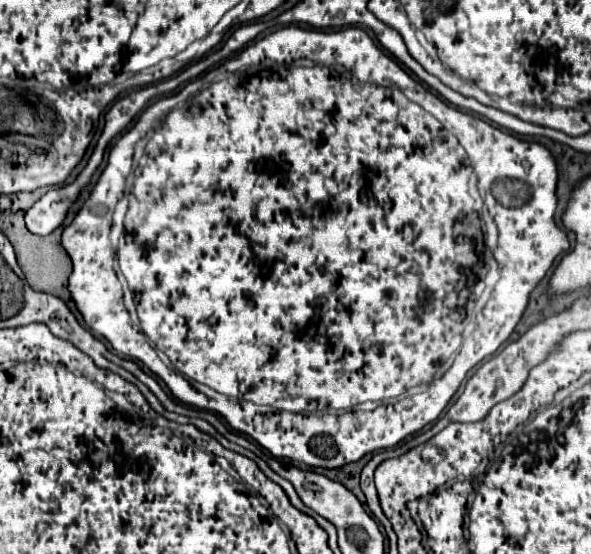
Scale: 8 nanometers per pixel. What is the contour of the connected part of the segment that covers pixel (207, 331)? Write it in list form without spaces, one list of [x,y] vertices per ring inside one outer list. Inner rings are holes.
[[[294,24],[285,26],[284,29],[278,29],[278,31],[270,33],[270,35],[266,35],[262,41],[258,41],[258,43],[254,43],[254,45],[246,47],[246,49],[244,49],[242,53],[238,53],[234,59],[226,61],[226,63],[222,65],[222,69],[226,69],[226,71],[228,71],[228,69],[236,69],[238,65],[240,65],[240,67],[246,67],[246,69],[244,69],[244,71],[230,73],[230,75],[228,75],[228,77],[224,77],[222,81],[212,83],[208,89],[192,91],[192,83],[190,83],[182,93],[172,95],[172,97],[166,97],[166,99],[162,99],[158,105],[154,105],[154,107],[150,107],[150,109],[146,109],[146,111],[144,111],[146,119],[154,119],[154,117],[156,117],[158,121],[150,121],[150,125],[142,125],[142,129],[140,129],[140,131],[144,131],[144,129],[152,127],[152,129],[154,129],[154,135],[152,135],[152,139],[146,143],[146,149],[144,149],[144,155],[142,155],[142,157],[140,157],[140,161],[138,161],[138,167],[134,167],[134,169],[132,169],[132,157],[134,157],[134,155],[120,155],[120,169],[112,169],[112,171],[108,171],[108,165],[106,165],[106,169],[100,173],[100,181],[98,181],[98,183],[100,183],[100,193],[98,193],[98,183],[96,183],[96,185],[92,187],[92,191],[90,191],[88,199],[86,199],[86,201],[82,203],[82,207],[78,209],[78,213],[76,213],[74,221],[72,221],[70,225],[66,225],[66,227],[64,227],[64,231],[62,231],[62,247],[66,247],[66,253],[70,255],[70,259],[72,259],[72,263],[74,263],[74,271],[72,271],[72,275],[70,275],[70,283],[68,283],[68,291],[70,291],[70,295],[72,295],[72,301],[74,301],[74,305],[76,305],[76,309],[82,313],[82,317],[84,317],[86,325],[88,325],[90,329],[94,329],[98,335],[106,337],[106,341],[114,347],[114,351],[116,351],[118,355],[124,355],[124,357],[136,359],[136,361],[140,361],[142,365],[146,365],[154,375],[158,375],[158,377],[168,385],[168,389],[172,391],[172,395],[174,395],[178,401],[182,401],[182,403],[186,403],[186,405],[194,405],[194,407],[198,407],[198,409],[208,409],[208,411],[216,411],[216,413],[220,413],[220,415],[226,419],[228,426],[232,430],[234,429],[237,433],[246,434],[248,437],[252,437],[252,439],[254,439],[254,441],[258,441],[264,449],[268,449],[274,457],[286,457],[286,459],[292,459],[292,461],[296,461],[296,463],[300,463],[300,465],[306,465],[306,467],[338,469],[338,467],[344,467],[346,463],[352,463],[352,461],[362,459],[362,455],[366,455],[366,453],[372,453],[372,451],[378,451],[378,449],[394,447],[394,445],[398,445],[400,441],[404,441],[408,435],[414,435],[414,433],[418,433],[422,427],[426,427],[428,423],[436,421],[436,419],[440,417],[440,413],[444,411],[444,407],[448,405],[448,401],[452,399],[452,395],[458,391],[458,387],[460,387],[460,383],[464,381],[464,377],[467,376],[465,380],[467,380],[468,383],[468,379],[470,379],[470,377],[480,369],[478,363],[480,363],[482,359],[486,359],[486,357],[492,359],[492,357],[494,357],[494,355],[498,355],[498,353],[500,353],[508,343],[514,343],[514,341],[511,340],[509,342],[504,341],[510,337],[510,333],[514,331],[516,323],[522,319],[522,315],[524,315],[524,311],[526,311],[526,307],[528,307],[530,293],[538,287],[538,283],[542,281],[542,277],[546,275],[546,271],[550,269],[550,265],[554,263],[554,259],[556,259],[558,255],[566,253],[566,251],[568,251],[568,247],[570,247],[570,243],[568,243],[568,235],[566,235],[566,233],[556,225],[556,221],[554,221],[554,213],[556,213],[556,207],[558,207],[558,197],[556,197],[558,167],[556,167],[556,161],[554,161],[552,153],[550,153],[546,147],[542,147],[541,144],[532,141],[525,141],[524,139],[518,139],[518,133],[508,131],[508,129],[504,129],[504,127],[499,127],[504,130],[500,131],[500,129],[498,129],[498,125],[496,125],[496,123],[492,123],[490,119],[486,119],[484,115],[478,115],[478,113],[474,113],[474,111],[460,109],[460,107],[457,107],[458,109],[456,109],[456,107],[453,107],[448,103],[446,104],[442,99],[438,99],[436,95],[432,95],[430,91],[426,91],[426,89],[424,89],[420,83],[416,83],[416,81],[414,81],[414,79],[412,79],[412,77],[410,77],[410,75],[408,75],[408,73],[406,73],[398,63],[394,63],[386,53],[382,53],[382,51],[374,45],[374,41],[366,35],[366,31],[364,31],[364,29],[361,29],[356,25],[348,26],[344,28],[344,30],[328,30],[328,32],[323,29],[302,29],[301,26]],[[360,79],[382,79],[382,83],[384,83],[384,81],[388,81],[388,83],[396,83],[396,87],[382,85],[382,83],[360,81]],[[130,169],[132,169],[132,185],[128,187],[128,213],[126,213],[126,217],[124,217],[124,235],[122,235],[122,237],[120,237],[120,241],[118,241],[118,265],[120,265],[122,275],[124,275],[124,277],[126,277],[126,281],[128,281],[130,291],[134,293],[134,299],[136,299],[136,305],[138,305],[138,307],[136,307],[136,311],[138,311],[138,319],[140,319],[140,329],[142,329],[142,331],[140,331],[136,325],[132,325],[130,315],[128,315],[128,311],[126,311],[126,307],[124,307],[124,301],[120,301],[120,299],[122,299],[122,287],[120,287],[120,281],[118,281],[116,271],[114,271],[114,261],[116,261],[116,259],[114,259],[114,249],[112,249],[112,245],[110,245],[110,241],[108,241],[108,231],[110,231],[110,221],[112,221],[112,209],[114,209],[114,203],[118,203],[118,199],[120,199],[120,197],[122,197],[122,193],[124,193],[126,177],[128,177]],[[484,202],[487,205],[490,214],[495,219],[494,221],[496,225],[498,225],[498,231],[500,231],[498,247],[496,247],[496,259],[490,250],[490,248],[493,248],[494,246],[485,245],[482,231],[484,221],[481,220],[478,215]],[[476,245],[484,246],[484,253],[482,254],[484,272],[478,272],[478,269],[476,269],[476,263],[478,263],[478,267],[480,267],[480,257],[479,252],[477,252]],[[494,261],[496,263],[497,261],[500,263],[500,275],[502,275],[502,277],[500,277],[500,281],[498,281],[496,289],[493,288],[487,290],[485,289],[486,285],[484,278],[489,271],[488,263],[494,263]],[[148,339],[150,339],[150,341],[152,341],[152,343],[154,343],[162,353],[166,353],[166,355],[168,355],[168,359],[172,361],[172,365],[174,365],[174,367],[168,367],[168,365],[164,365],[164,363],[162,363],[162,359],[158,357],[158,353],[154,351],[154,347],[148,343]],[[190,381],[196,381],[196,383],[208,385],[208,387],[210,387],[210,389],[214,389],[216,393],[226,395],[226,397],[230,397],[230,399],[220,399],[220,401],[212,401],[210,397],[208,397],[208,399],[200,399],[200,391],[196,391],[196,389],[192,387],[192,383],[190,383]],[[420,383],[430,383],[428,391],[424,391],[422,395],[410,395],[410,397],[404,397],[404,399],[396,399],[396,397],[400,397],[402,393],[406,393],[408,389],[412,389],[412,387],[416,387],[416,385],[420,385]],[[366,401],[376,401],[376,403],[378,403],[378,401],[384,401],[384,405],[380,405],[380,407],[376,407],[376,409],[372,409],[372,411],[360,411],[360,409],[356,409],[358,405],[362,405],[362,403],[366,403]]]

